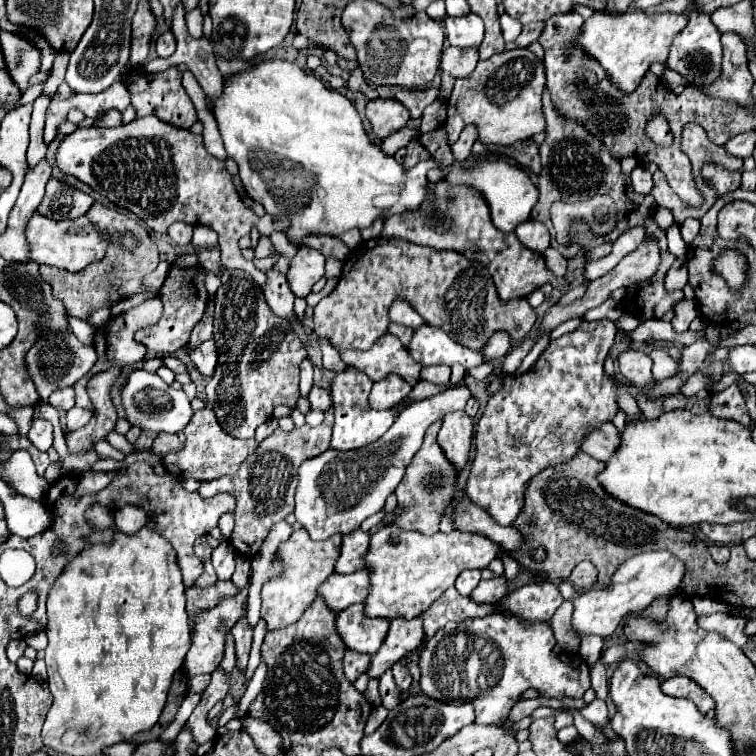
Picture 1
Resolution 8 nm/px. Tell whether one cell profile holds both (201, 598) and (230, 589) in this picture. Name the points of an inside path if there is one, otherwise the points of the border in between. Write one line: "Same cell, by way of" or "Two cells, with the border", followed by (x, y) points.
Same cell, by way of (215, 595)

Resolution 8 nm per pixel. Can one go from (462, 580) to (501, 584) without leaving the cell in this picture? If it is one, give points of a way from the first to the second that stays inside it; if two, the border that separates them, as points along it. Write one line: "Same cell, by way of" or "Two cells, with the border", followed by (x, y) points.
Two cells, with the border (469, 596), (475, 590), (475, 587), (479, 585), (482, 579)

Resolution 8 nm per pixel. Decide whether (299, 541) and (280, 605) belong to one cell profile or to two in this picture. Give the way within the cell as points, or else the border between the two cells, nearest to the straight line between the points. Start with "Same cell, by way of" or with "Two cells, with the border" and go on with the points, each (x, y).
Same cell, by way of (296, 574)

